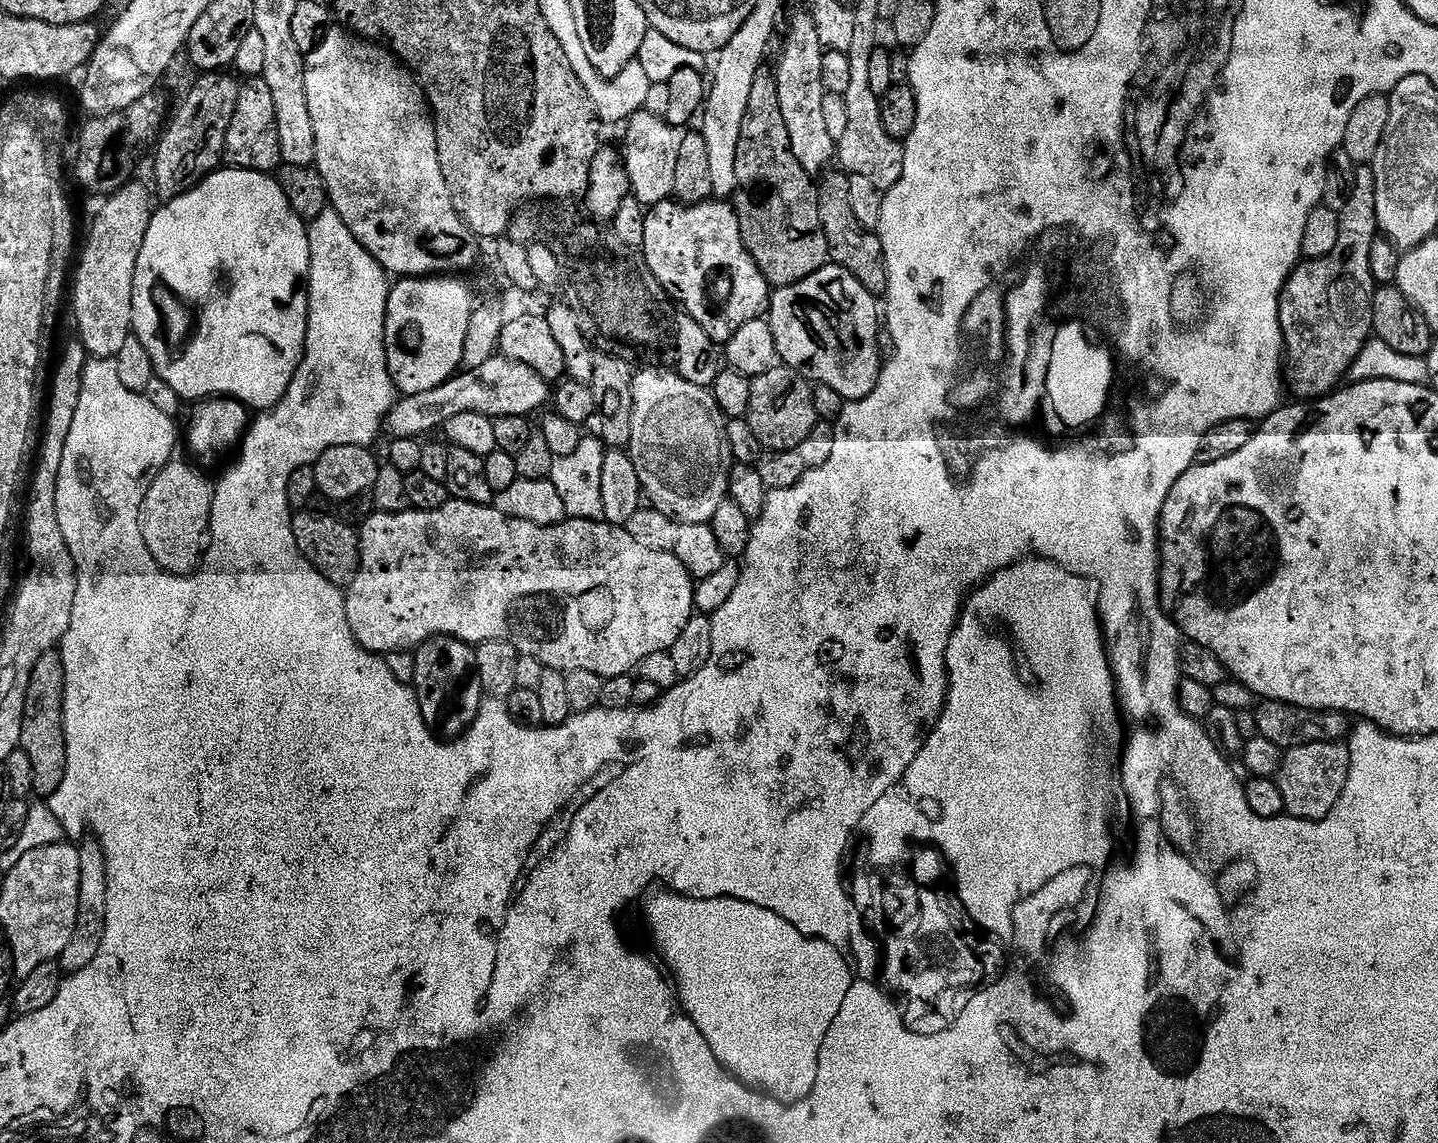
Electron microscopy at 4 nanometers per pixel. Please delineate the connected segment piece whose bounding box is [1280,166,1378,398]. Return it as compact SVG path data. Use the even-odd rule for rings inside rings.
M1357 167L1354 190L1350 202L1340 213L1338 246L1326 254L1326 258L1305 259L1288 275L1280 292L1280 325L1284 335L1284 359L1286 384L1300 398L1323 398L1341 387L1343 376L1352 371L1352 364L1373 335L1372 299L1378 287L1370 274L1370 242L1378 235L1376 226L1376 183L1371 167Z

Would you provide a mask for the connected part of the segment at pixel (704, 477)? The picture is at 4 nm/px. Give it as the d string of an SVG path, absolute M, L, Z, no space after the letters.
M644 368L632 378L634 390L634 426L627 446L629 458L638 470L640 487L647 503L682 524L711 524L718 506L728 499L728 479L734 463L730 442L726 442L728 420L709 389L686 382L675 370L659 372Z

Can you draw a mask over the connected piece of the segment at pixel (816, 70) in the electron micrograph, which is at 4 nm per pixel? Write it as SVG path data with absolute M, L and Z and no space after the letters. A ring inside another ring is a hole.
M804 10L789 22L780 61L774 64L778 106L782 106L786 130L790 130L790 150L794 150L794 158L802 162L802 170L814 178L831 165L828 164L831 160L833 163L838 152L838 141L830 138L830 129L826 127L826 118L822 115L822 98L826 94L822 86L822 58L825 51L818 38L818 26L814 26L811 11Z

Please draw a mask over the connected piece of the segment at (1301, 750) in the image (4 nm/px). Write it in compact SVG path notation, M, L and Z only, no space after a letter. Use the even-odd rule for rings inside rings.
M1314 742L1314 746L1289 748L1284 753L1280 772L1274 777L1282 790L1284 811L1299 820L1321 820L1334 810L1346 778L1350 774L1350 750L1344 742Z

